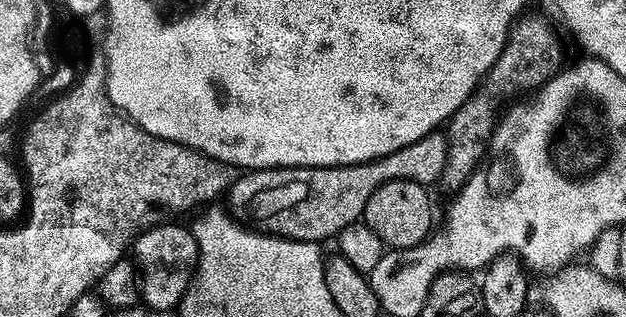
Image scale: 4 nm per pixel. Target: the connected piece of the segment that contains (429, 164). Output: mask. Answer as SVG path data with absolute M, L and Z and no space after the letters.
M442 130L431 131L425 137L393 153L364 163L350 163L340 167L269 167L248 170L230 184L225 195L228 203L226 206L238 222L244 225L250 224L252 228L269 235L278 235L280 239L300 239L303 243L319 243L324 241L323 239L334 240L341 233L341 229L345 229L345 225L362 220L365 205L369 205L369 197L373 197L373 193L381 189L381 185L398 179L424 185L438 184L442 178L446 160L446 134Z

